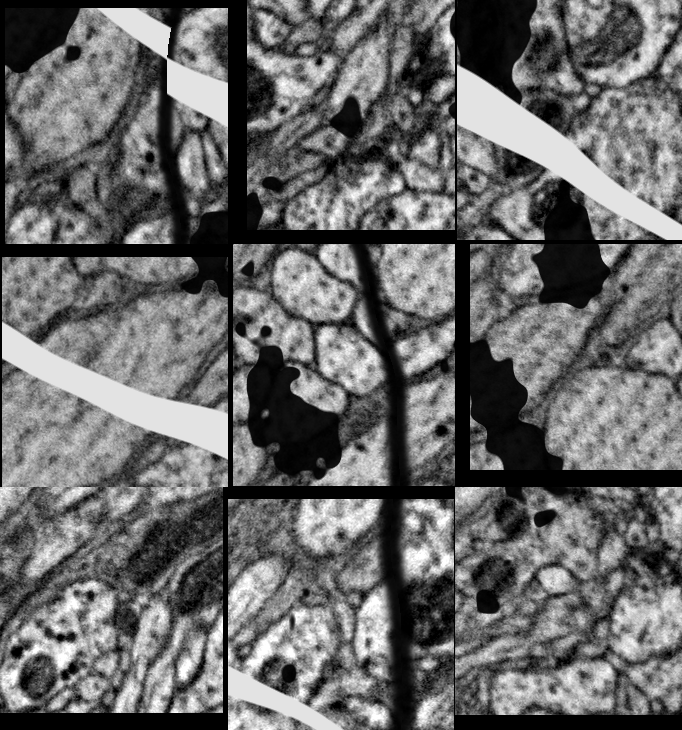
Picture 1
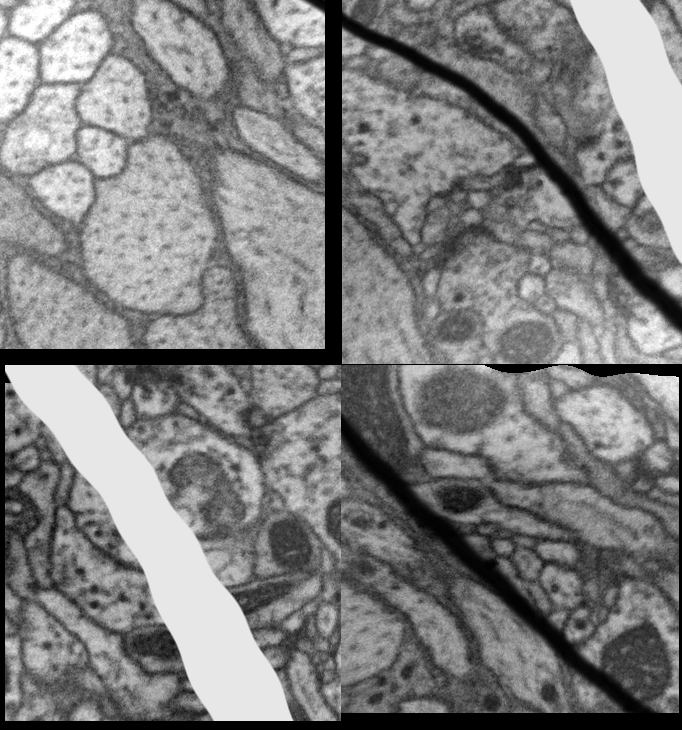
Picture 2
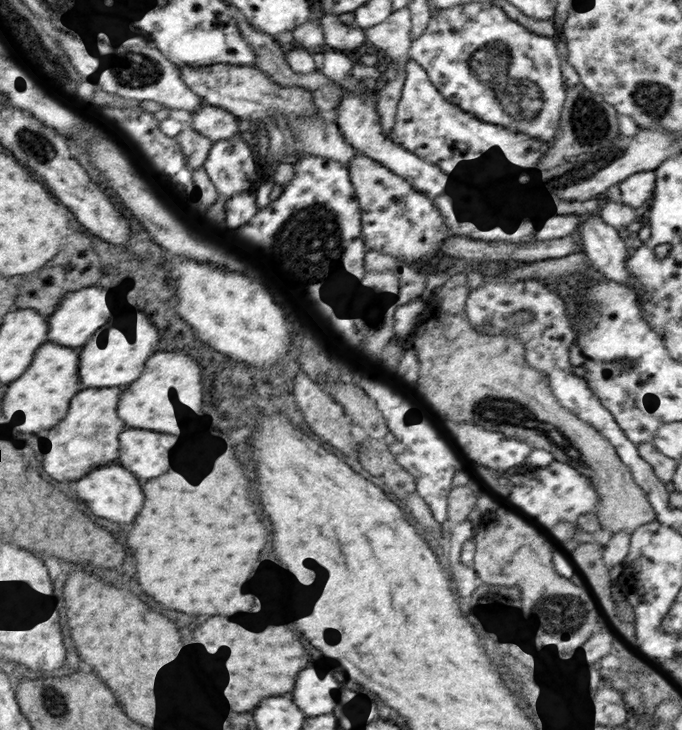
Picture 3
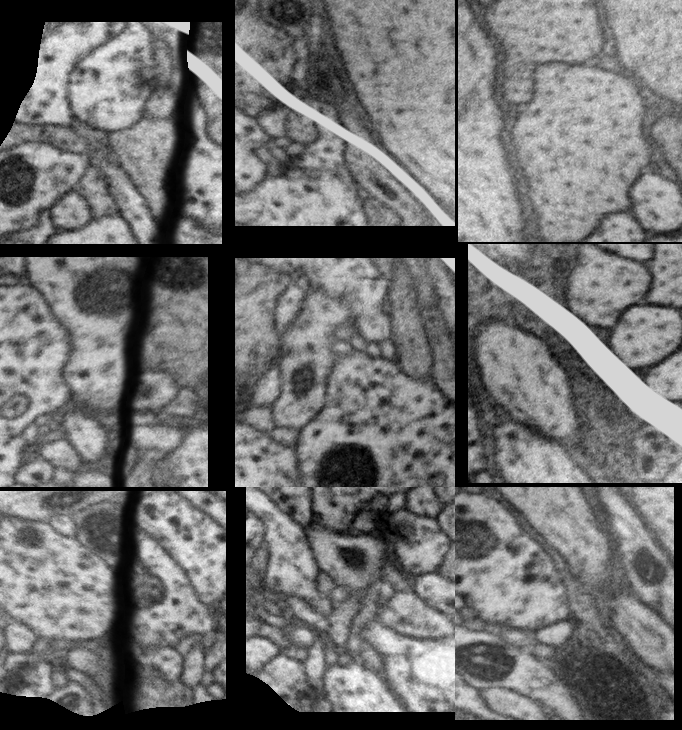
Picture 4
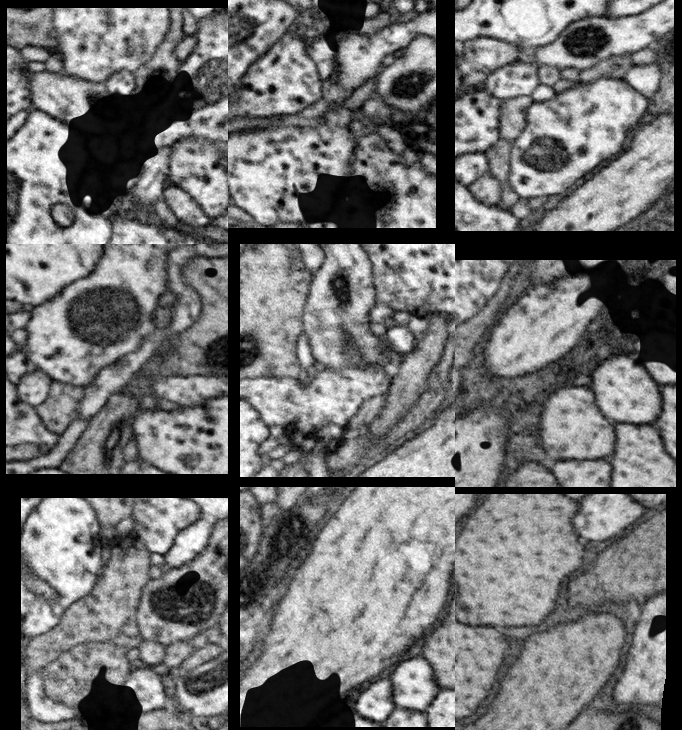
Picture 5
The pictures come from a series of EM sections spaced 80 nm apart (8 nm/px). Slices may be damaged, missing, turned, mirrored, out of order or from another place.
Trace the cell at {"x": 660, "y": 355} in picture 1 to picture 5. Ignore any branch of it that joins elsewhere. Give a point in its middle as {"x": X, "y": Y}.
{"x": 603, "y": 513}

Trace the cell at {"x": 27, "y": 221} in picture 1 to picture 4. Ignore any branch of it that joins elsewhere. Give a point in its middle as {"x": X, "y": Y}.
{"x": 70, "y": 211}

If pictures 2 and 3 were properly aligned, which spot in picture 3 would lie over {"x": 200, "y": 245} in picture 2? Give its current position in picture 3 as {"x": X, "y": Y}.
{"x": 255, "y": 544}

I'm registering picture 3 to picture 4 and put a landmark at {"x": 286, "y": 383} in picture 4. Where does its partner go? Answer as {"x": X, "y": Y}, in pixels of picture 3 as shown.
{"x": 388, "y": 320}

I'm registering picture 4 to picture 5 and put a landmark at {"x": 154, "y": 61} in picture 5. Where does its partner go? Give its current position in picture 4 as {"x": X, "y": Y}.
{"x": 105, "y": 556}

